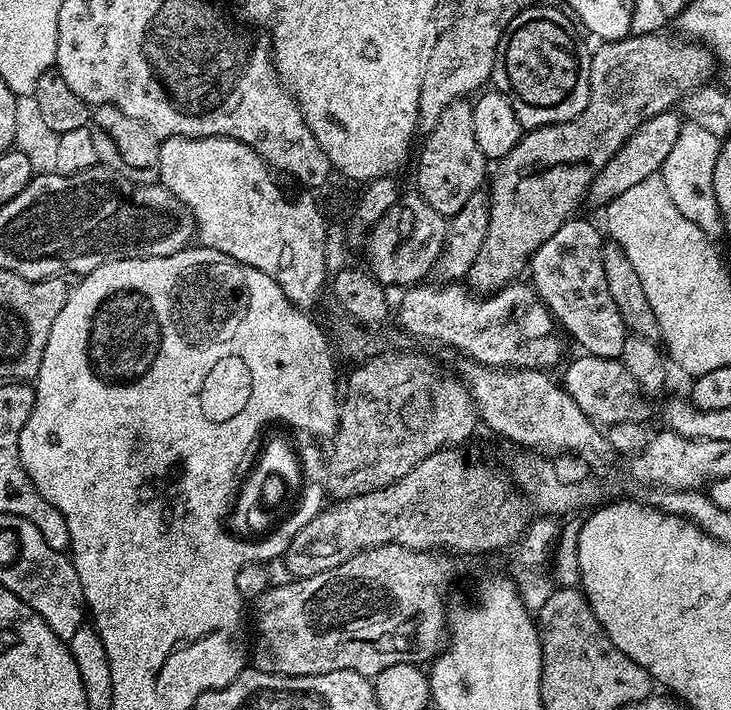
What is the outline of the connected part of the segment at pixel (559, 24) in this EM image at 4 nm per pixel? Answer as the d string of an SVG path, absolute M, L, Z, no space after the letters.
M540 2L519 12L506 26L491 83L514 106L521 129L570 122L586 110L593 49L580 40L579 31L577 21L563 7Z

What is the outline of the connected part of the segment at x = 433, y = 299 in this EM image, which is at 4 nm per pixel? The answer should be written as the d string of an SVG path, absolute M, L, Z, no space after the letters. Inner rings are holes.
M424 282L412 286L400 300L400 324L412 336L420 340L437 340L448 348L457 348L468 355L469 361L485 364L491 368L536 368L552 370L560 360L560 340L552 333L554 320L543 300L536 295L535 288L528 282L513 282L500 292L473 294L463 283L444 282L437 286Z

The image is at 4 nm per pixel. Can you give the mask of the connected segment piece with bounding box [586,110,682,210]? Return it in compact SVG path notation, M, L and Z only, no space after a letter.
M676 110L654 114L654 118L642 122L642 126L638 126L638 130L634 130L634 134L630 134L630 138L620 147L618 154L614 154L614 158L596 175L588 187L587 203L592 203L599 210L603 209L614 198L618 198L618 194L630 190L630 186L657 175L663 169L670 150L674 150L674 142L678 139L681 127L682 117Z

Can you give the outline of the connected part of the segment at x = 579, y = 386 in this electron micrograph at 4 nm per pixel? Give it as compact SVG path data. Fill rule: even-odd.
M580 354L565 370L562 387L570 394L570 398L574 398L577 406L600 426L621 424L627 420L644 422L652 412L651 406L644 401L647 399L642 395L639 384L620 358L611 360Z

